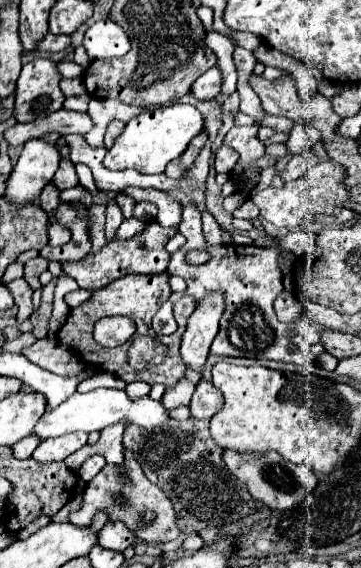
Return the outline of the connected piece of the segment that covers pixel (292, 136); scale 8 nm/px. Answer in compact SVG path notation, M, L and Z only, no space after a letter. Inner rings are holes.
M299 123L299 125L295 125L295 129L289 133L287 149L289 149L289 155L291 155L291 157L293 157L293 155L297 155L297 153L301 153L301 149L303 149L303 143L305 143L305 139L307 139L305 131L307 131L307 127Z

